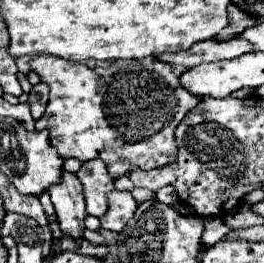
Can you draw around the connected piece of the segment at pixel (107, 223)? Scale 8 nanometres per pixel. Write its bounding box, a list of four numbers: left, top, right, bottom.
[101,191,137,231]

